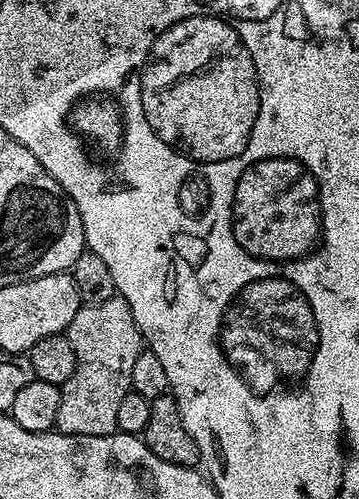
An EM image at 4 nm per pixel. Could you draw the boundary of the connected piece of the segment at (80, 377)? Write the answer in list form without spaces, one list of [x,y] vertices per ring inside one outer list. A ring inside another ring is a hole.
[[[121,296],[105,303],[80,304],[65,335],[77,355],[77,367],[61,386],[61,407],[57,407],[55,429],[69,435],[109,435],[116,432],[121,399],[132,392],[131,376],[137,355],[144,352],[143,334],[133,319],[129,303]]]

